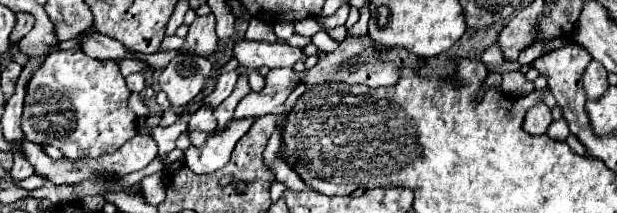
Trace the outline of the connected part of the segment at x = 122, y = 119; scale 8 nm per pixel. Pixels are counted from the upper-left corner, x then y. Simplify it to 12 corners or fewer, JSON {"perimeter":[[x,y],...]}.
{"perimeter":[[55,49],[27,83],[31,143],[67,159],[137,135],[117,63]]}

